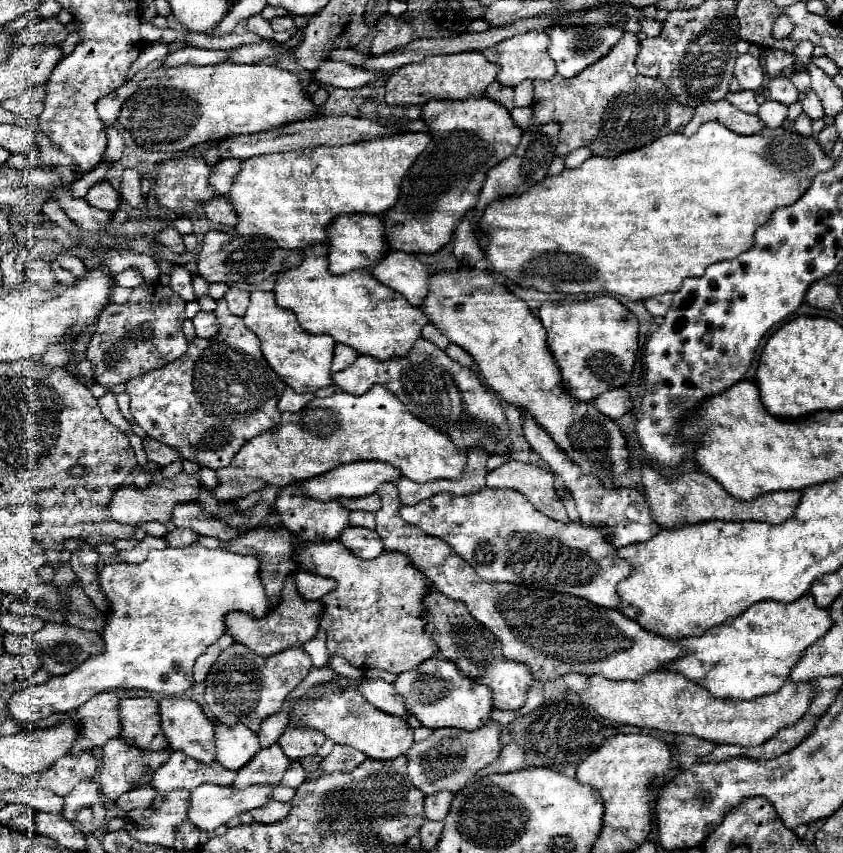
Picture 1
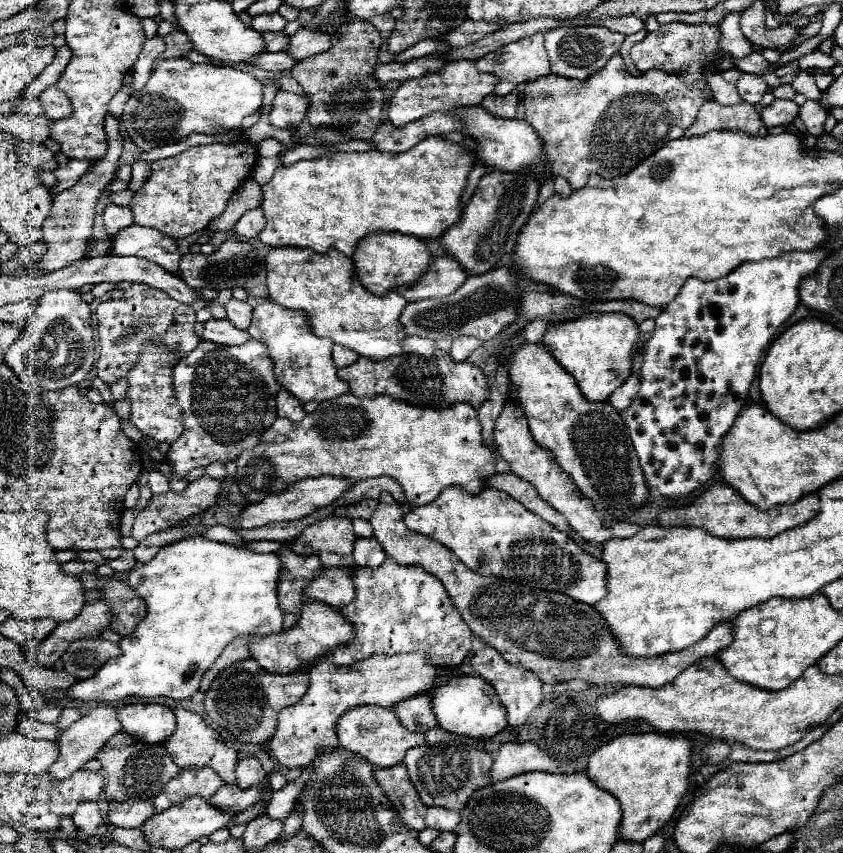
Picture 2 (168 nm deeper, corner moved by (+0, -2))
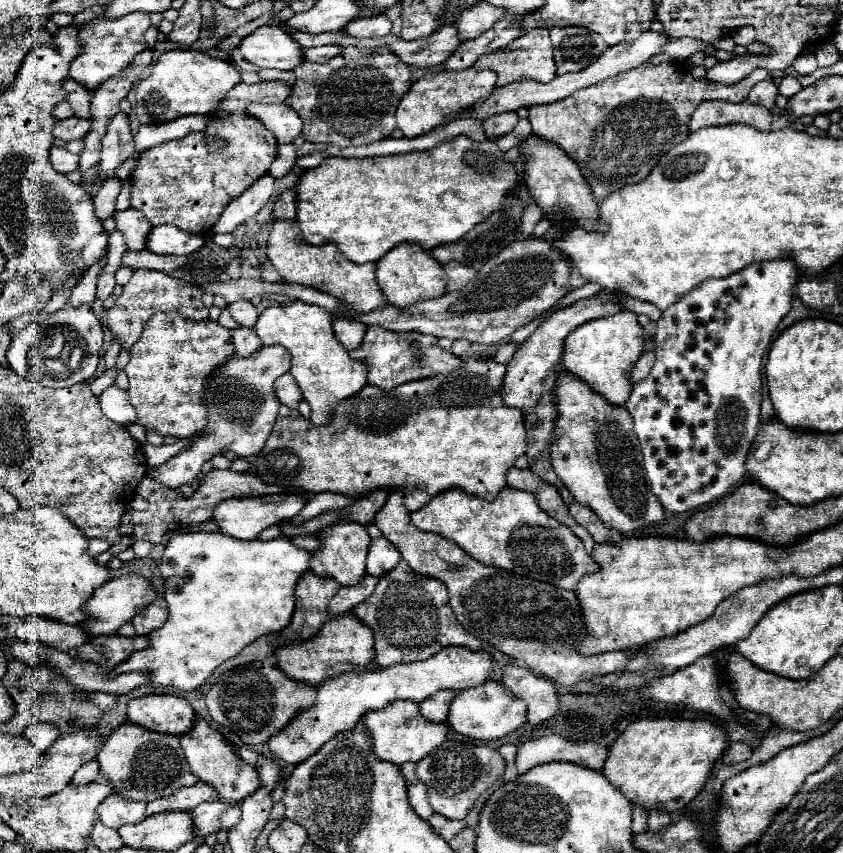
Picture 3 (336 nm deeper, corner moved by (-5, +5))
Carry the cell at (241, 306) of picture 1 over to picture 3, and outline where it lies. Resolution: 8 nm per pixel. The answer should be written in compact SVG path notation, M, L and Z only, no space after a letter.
M239 301L239 303L229 303L227 309L231 311L233 319L243 325L243 327L255 327L259 311L251 301Z

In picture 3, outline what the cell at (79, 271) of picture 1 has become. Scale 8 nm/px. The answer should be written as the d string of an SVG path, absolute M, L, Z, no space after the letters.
M135 209L115 211L113 217L117 221L117 229L125 235L127 245L129 245L131 251L147 249L147 237L149 237L153 227L141 211L135 211Z

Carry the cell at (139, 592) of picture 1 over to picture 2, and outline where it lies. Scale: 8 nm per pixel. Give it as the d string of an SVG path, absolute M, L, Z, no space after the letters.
M192 536L192 538L184 538L180 542L174 542L170 546L164 546L160 548L160 552L146 564L138 564L136 568L132 568L132 572L128 574L126 582L128 586L142 598L142 602L146 604L146 616L138 622L138 626L134 628L132 634L124 636L118 646L122 650L120 656L116 658L110 658L92 678L86 678L86 680L80 680L76 682L74 686L70 686L66 690L68 698L70 700L82 700L82 702L114 702L114 700L122 700L126 696L144 696L144 698L152 698L152 696L168 696L168 698L174 698L174 700L184 700L184 698L190 698L198 692L198 686L200 686L200 678L202 674L214 664L214 660L222 654L224 646L230 644L234 638L238 636L244 636L244 634L258 634L258 636L268 636L268 634L276 634L282 630L282 610L278 606L278 598L276 598L276 582L278 582L278 576L280 576L280 570L282 570L282 564L278 560L276 554L258 554L258 552L250 552L250 550L244 550L244 548L236 548L232 544L222 544L222 542L214 542L214 540L208 540L204 536Z

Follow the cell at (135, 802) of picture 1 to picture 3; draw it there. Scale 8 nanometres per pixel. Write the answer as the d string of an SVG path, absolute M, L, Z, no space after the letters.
M109 795L99 807L97 817L105 827L119 829L123 825L135 825L145 819L145 803L127 801L121 795Z

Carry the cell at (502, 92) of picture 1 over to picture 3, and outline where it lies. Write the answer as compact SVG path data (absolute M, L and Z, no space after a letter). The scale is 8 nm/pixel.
M509 111L509 113L503 113L503 115L493 115L489 117L489 121L485 121L485 133L487 133L487 139L497 139L501 135L507 135L513 131L513 127L517 125L517 113L515 111Z

